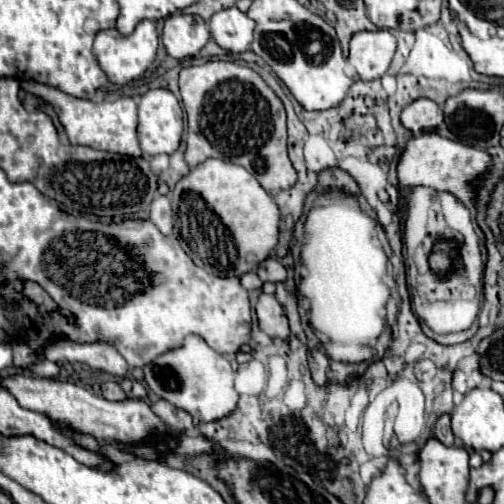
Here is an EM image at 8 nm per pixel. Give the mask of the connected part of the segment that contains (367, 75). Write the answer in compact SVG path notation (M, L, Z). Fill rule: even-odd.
M387 29L359 31L349 43L349 65L361 81L373 81L387 73L395 55L395 37Z

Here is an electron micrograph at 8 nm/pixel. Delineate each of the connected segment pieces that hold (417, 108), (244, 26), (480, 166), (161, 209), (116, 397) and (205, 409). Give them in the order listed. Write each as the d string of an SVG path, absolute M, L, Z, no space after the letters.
M421 97L403 109L401 123L413 133L429 131L443 123L443 109L435 101Z
M237 7L223 9L211 17L211 35L219 47L231 53L243 53L253 41L255 23Z
M423 133L421 137L411 139L411 141L407 143L403 155L401 155L401 161L399 161L399 167L397 167L399 187L401 187L403 193L405 193L405 191L413 193L415 187L429 187L429 189L435 189L435 191L439 191L439 193L447 191L447 193L455 195L461 203L465 203L469 209L473 209L473 213L475 213L475 207L473 207L473 197L475 197L475 193L473 193L473 189L469 189L469 187L471 187L469 181L473 181L479 173L483 173L483 171L489 167L489 163L491 163L489 155L487 155L485 151L481 151L481 149L463 145L463 143L459 143L459 141L451 141L451 139L441 137L441 135L437 135L437 133Z
M165 195L155 197L155 201L151 203L151 221L159 227L163 235L169 235L173 231L173 211L169 197Z
M107 381L101 385L101 395L109 401L123 401L127 399L127 395L121 391L121 387L115 381Z
M199 335L185 337L185 345L159 355L155 361L143 367L145 383L149 389L171 405L187 411L199 423L211 423L229 417L237 409L239 393L233 387L235 371L231 363L217 351L213 351Z

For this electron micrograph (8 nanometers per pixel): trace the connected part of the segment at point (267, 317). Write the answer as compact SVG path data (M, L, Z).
M261 293L255 311L257 311L257 321L259 321L261 331L265 331L269 337L279 337L279 339L289 337L289 323L275 295Z

